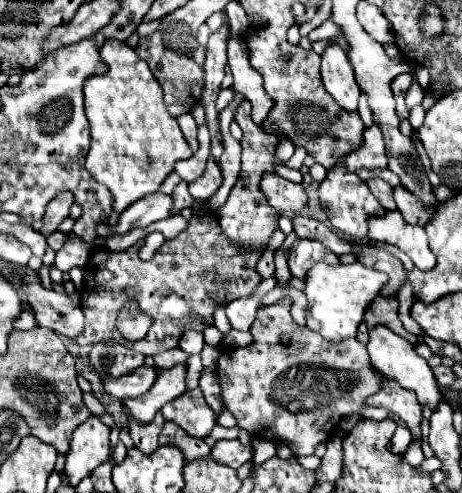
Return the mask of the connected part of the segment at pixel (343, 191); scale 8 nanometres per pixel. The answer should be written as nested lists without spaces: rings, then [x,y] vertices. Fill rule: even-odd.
[[[339,158],[333,168],[329,168],[327,178],[319,184],[319,202],[323,212],[327,214],[333,228],[349,234],[355,240],[361,240],[367,236],[367,218],[369,216],[381,216],[383,206],[377,202],[377,198],[371,194],[367,182],[363,182],[357,174],[347,172],[345,160]]]

